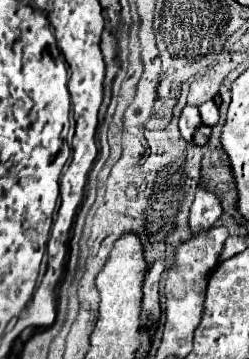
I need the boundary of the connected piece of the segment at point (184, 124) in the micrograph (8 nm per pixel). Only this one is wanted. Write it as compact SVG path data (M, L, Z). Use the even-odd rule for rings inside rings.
M187 103L187 105L183 107L181 115L179 115L179 129L181 129L181 135L183 135L189 143L193 143L191 137L193 137L193 129L195 129L197 123L201 123L201 115L197 113L197 107Z

